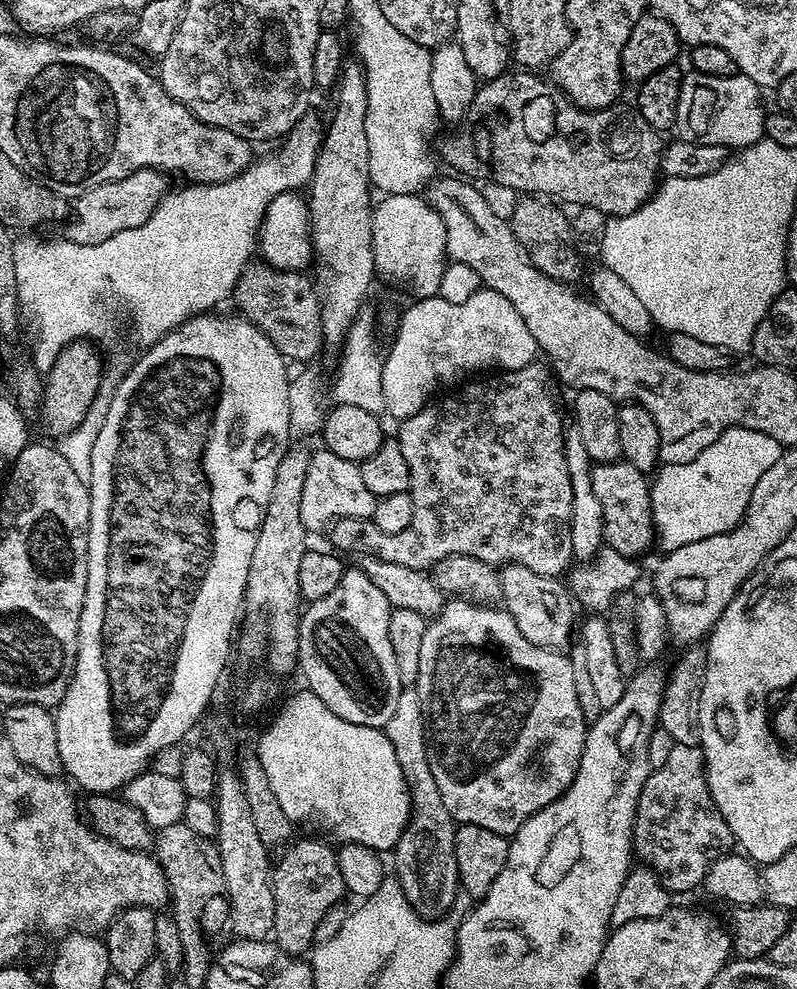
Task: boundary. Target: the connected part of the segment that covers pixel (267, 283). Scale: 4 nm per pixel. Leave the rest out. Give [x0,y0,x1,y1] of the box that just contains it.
[234,262,325,361]

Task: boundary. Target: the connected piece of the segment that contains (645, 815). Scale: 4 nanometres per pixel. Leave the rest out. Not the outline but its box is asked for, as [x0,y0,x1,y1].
[632,744,734,894]

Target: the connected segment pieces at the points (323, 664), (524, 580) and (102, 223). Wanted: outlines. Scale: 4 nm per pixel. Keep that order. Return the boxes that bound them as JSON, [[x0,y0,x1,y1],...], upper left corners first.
[[299,567,402,729],[499,564,574,649],[66,168,169,244]]

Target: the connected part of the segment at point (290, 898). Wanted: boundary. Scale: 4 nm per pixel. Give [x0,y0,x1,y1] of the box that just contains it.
[271,839,346,957]

